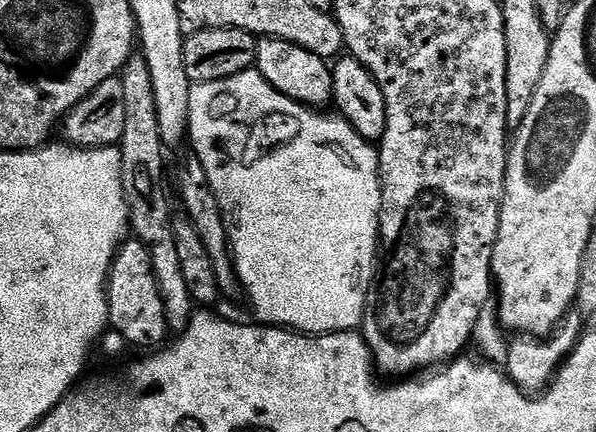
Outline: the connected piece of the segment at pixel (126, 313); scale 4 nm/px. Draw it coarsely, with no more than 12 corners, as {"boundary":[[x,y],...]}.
{"boundary":[[117,250],[105,290],[109,328],[153,350],[171,329],[151,254]]}

